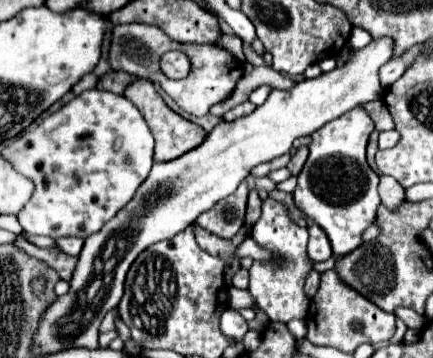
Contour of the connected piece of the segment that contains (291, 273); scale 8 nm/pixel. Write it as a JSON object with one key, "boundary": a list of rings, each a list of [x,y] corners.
{"boundary":[[[266,198],[262,204],[262,216],[252,226],[252,238],[264,246],[282,256],[280,262],[254,262],[250,266],[250,286],[248,292],[254,298],[256,308],[264,310],[270,320],[290,322],[294,318],[304,318],[308,302],[304,294],[304,278],[312,270],[308,256],[306,256],[306,244],[308,244],[308,228],[298,226],[290,220],[288,210],[284,204]]]}

